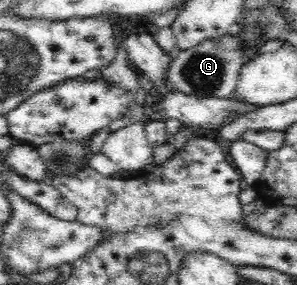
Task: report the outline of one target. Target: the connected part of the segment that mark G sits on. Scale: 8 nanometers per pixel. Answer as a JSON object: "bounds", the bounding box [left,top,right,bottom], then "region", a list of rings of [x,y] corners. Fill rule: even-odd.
{"bounds":[167,33,263,99],"region":[[[228,33],[222,35],[222,37],[204,39],[204,41],[196,45],[196,47],[180,50],[178,56],[171,60],[167,73],[167,83],[169,83],[169,87],[173,87],[173,89],[181,91],[186,95],[220,97],[221,99],[225,99],[226,97],[230,97],[234,92],[242,66],[254,59],[257,55],[260,55],[262,53],[262,46],[263,45],[254,45],[254,47],[249,47],[249,45],[245,45],[237,35]]]}

